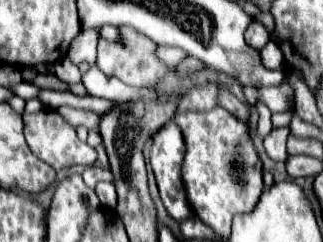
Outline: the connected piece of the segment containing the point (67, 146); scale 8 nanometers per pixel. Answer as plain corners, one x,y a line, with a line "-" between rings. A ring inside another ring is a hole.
43,110
31,116
25,116
25,140
31,152
47,162
55,170
63,170
69,166
93,166
97,160
97,150
91,148
87,142
81,142
75,134
75,128
57,112
57,110

